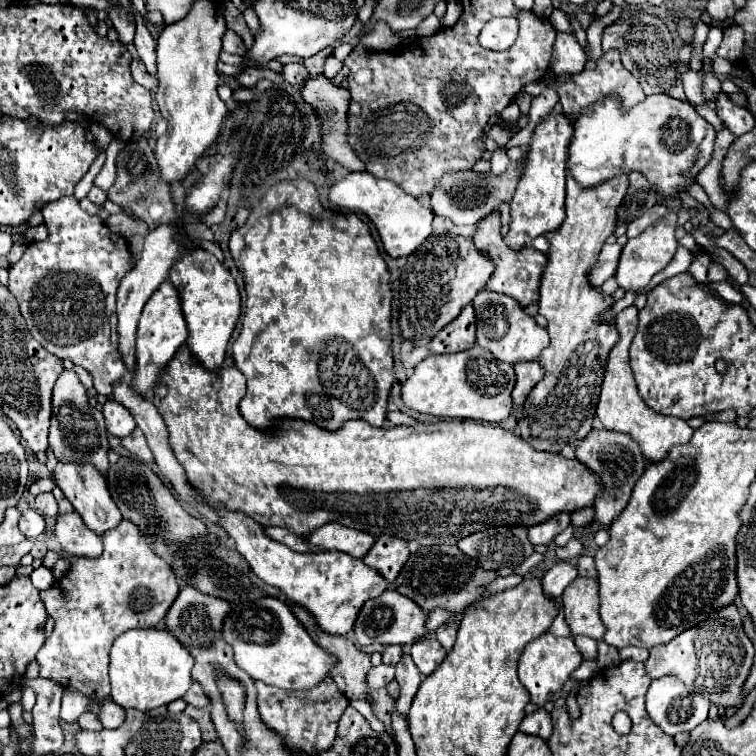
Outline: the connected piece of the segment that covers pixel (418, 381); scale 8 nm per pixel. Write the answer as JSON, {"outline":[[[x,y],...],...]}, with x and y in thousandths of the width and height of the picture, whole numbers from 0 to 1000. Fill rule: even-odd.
{"outline":[[[626,456],[599,470],[567,470],[549,493],[533,507],[530,525],[541,541],[567,546],[583,554],[623,554],[639,560],[663,560],[676,549],[676,515],[681,509],[679,483],[655,475],[647,464]]]}

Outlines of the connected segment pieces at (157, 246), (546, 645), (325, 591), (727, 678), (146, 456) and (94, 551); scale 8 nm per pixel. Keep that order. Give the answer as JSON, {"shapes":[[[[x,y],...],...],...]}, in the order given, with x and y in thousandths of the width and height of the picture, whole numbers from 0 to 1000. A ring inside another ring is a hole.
{"shapes":[[[[213,298],[208,303],[202,303],[194,313],[192,313],[192,327],[189,327],[189,337],[187,343],[179,348],[176,358],[171,358],[157,377],[155,385],[155,419],[157,419],[157,464],[163,467],[163,478],[168,483],[171,491],[176,491],[176,462],[179,462],[179,438],[181,438],[181,427],[187,419],[187,409],[194,401],[194,396],[200,393],[200,388],[216,374],[216,369],[221,366],[226,351],[231,348],[231,343],[237,343],[242,337],[242,327],[237,327],[237,321],[231,321],[229,311],[231,311],[234,300],[226,298]]],[[[721,837],[718,843],[702,848],[687,872],[687,898],[702,917],[702,930],[718,935],[737,914],[745,911],[745,906],[753,901],[755,890],[769,880],[769,874],[771,869],[758,843],[734,843],[729,837]]],[[[284,671],[284,676],[292,684],[292,694],[311,716],[313,729],[332,747],[332,755],[348,771],[366,776],[388,800],[403,803],[403,808],[417,816],[422,832],[435,840],[459,840],[467,832],[478,800],[488,790],[501,790],[512,776],[509,766],[499,755],[480,747],[478,739],[467,739],[464,734],[456,734],[451,729],[393,731],[380,721],[351,710],[348,697],[321,679],[300,676],[292,671]]],[[[972,800],[946,808],[935,821],[896,840],[880,853],[861,858],[853,874],[856,893],[872,898],[880,893],[898,896],[911,911],[933,917],[933,922],[954,935],[980,935],[980,909],[996,880],[996,851],[983,837],[980,813]]],[[[179,567],[171,578],[163,578],[160,586],[165,589],[165,594],[168,594],[179,607],[184,607],[184,610],[189,610],[189,612],[194,612],[194,615],[205,612],[205,604],[202,604],[202,599],[200,599],[200,594],[197,594],[197,589],[194,589],[192,575],[187,573],[187,567]]],[[[104,679],[78,681],[73,692],[73,710],[81,718],[83,729],[97,737],[128,739],[136,731],[134,710],[112,697]]]]}

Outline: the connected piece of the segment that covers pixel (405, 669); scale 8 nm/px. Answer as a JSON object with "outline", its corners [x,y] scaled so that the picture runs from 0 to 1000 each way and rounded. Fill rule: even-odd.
{"outline":[[[541,858],[533,861],[533,872],[525,877],[525,890],[522,890],[522,898],[530,909],[530,917],[522,927],[522,938],[528,946],[538,948],[541,943],[541,935],[544,935],[544,927],[557,906],[557,890],[554,885],[546,880],[546,872],[541,866]]]}

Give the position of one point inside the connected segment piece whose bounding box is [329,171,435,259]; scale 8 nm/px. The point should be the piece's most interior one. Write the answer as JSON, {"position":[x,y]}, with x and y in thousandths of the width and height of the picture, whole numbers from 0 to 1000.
{"position":[533,294]}

